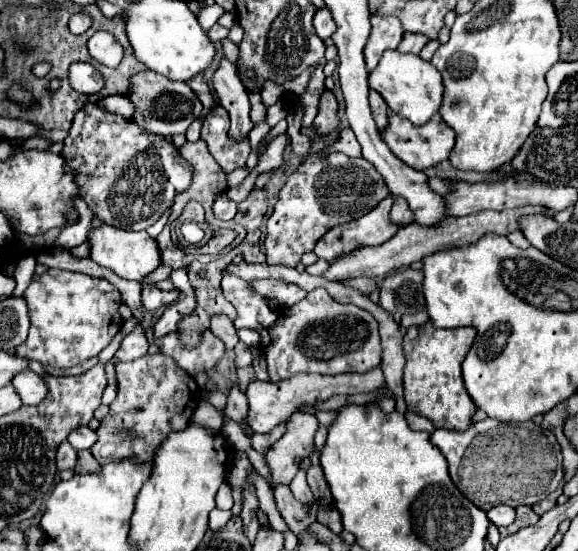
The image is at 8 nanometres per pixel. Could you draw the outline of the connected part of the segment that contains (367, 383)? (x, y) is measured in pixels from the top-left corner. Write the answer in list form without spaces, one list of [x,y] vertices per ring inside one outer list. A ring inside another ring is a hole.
[[[373,368],[365,374],[341,374],[341,376],[305,376],[305,374],[297,374],[289,380],[283,382],[261,382],[255,380],[249,384],[247,388],[247,400],[249,400],[249,416],[247,422],[249,426],[259,432],[259,434],[267,434],[271,432],[275,426],[287,422],[295,412],[303,410],[303,408],[311,408],[317,402],[325,402],[335,394],[363,394],[363,392],[373,392],[377,388],[381,388],[385,384],[383,380],[383,372],[381,368]]]

